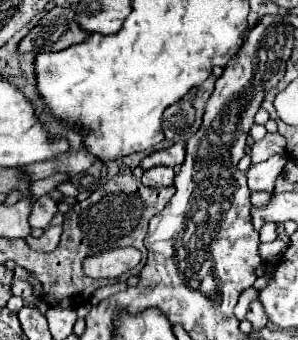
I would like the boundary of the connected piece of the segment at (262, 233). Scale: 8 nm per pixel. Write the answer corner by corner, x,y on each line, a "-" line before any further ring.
274,222
266,223
259,231
259,238
263,243
276,240
278,238
278,224

